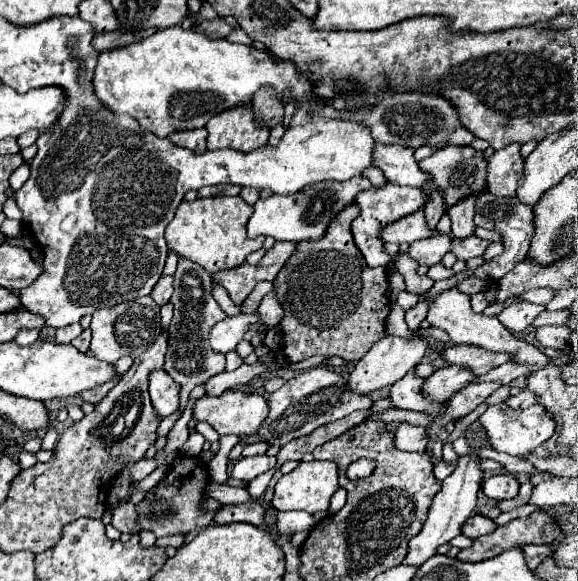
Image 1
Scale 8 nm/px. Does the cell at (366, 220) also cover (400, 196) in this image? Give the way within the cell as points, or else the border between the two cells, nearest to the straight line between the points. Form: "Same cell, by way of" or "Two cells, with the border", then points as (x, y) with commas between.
Same cell, by way of (369, 211), (391, 217)

